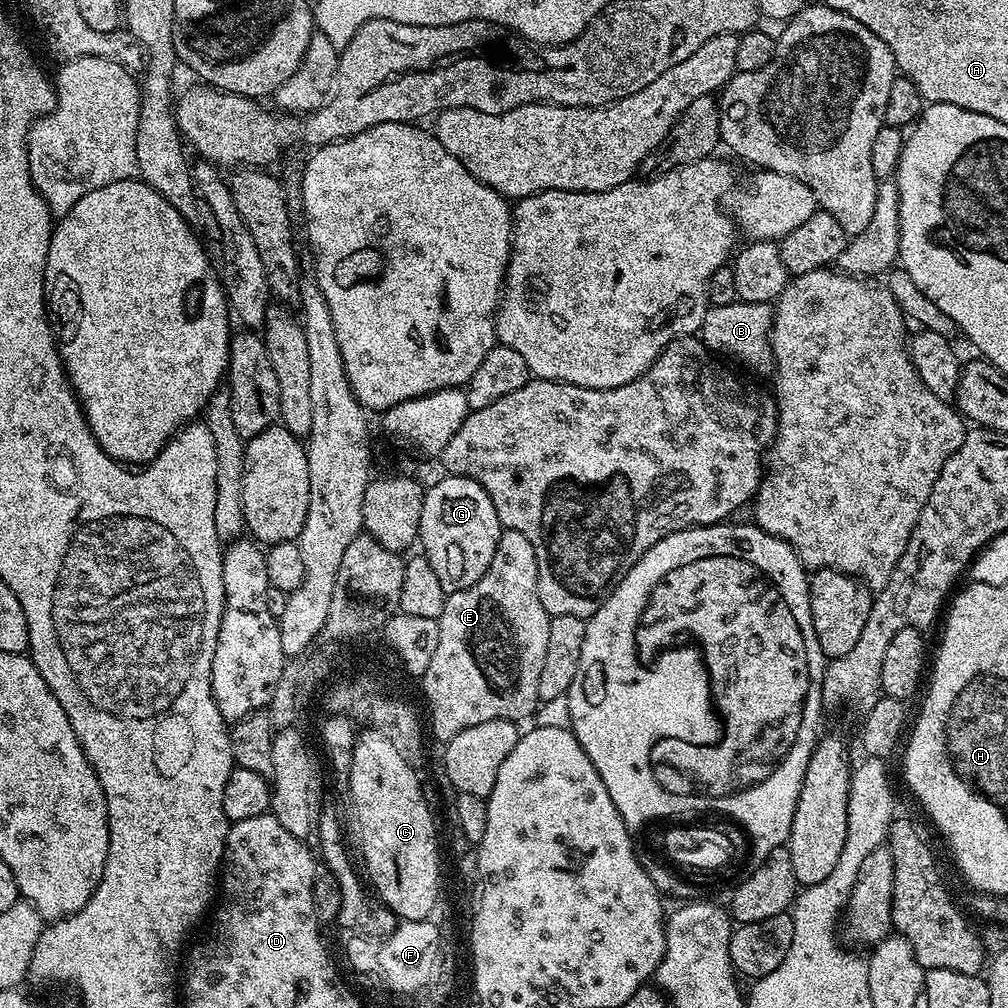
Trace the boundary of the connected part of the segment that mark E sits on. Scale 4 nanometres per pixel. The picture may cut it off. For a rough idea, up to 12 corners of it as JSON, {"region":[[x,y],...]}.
{"region":[[530,538],[447,593],[432,732],[531,717],[550,642]]}

